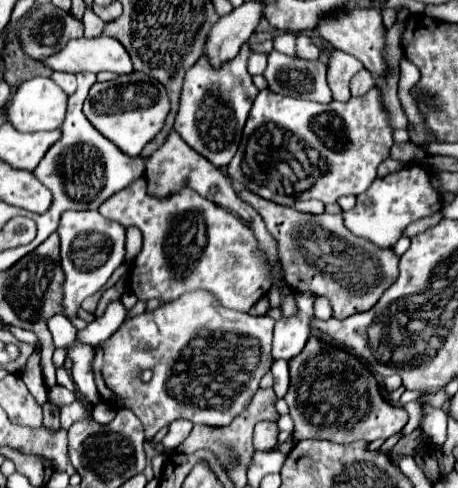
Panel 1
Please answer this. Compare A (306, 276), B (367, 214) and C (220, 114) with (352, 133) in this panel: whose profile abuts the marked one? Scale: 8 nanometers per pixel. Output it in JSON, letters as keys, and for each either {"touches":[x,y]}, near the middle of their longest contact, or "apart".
{"A":{"touches":[268,199]},"B":{"touches":[367,188]},"C":{"touches":[243,130]}}

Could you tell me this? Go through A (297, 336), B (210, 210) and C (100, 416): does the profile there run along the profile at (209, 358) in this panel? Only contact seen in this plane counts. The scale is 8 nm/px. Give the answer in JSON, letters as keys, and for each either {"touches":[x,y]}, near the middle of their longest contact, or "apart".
{"A":{"touches":[272,341]},"B":{"touches":[212,295]},"C":{"touches":[108,403]}}

